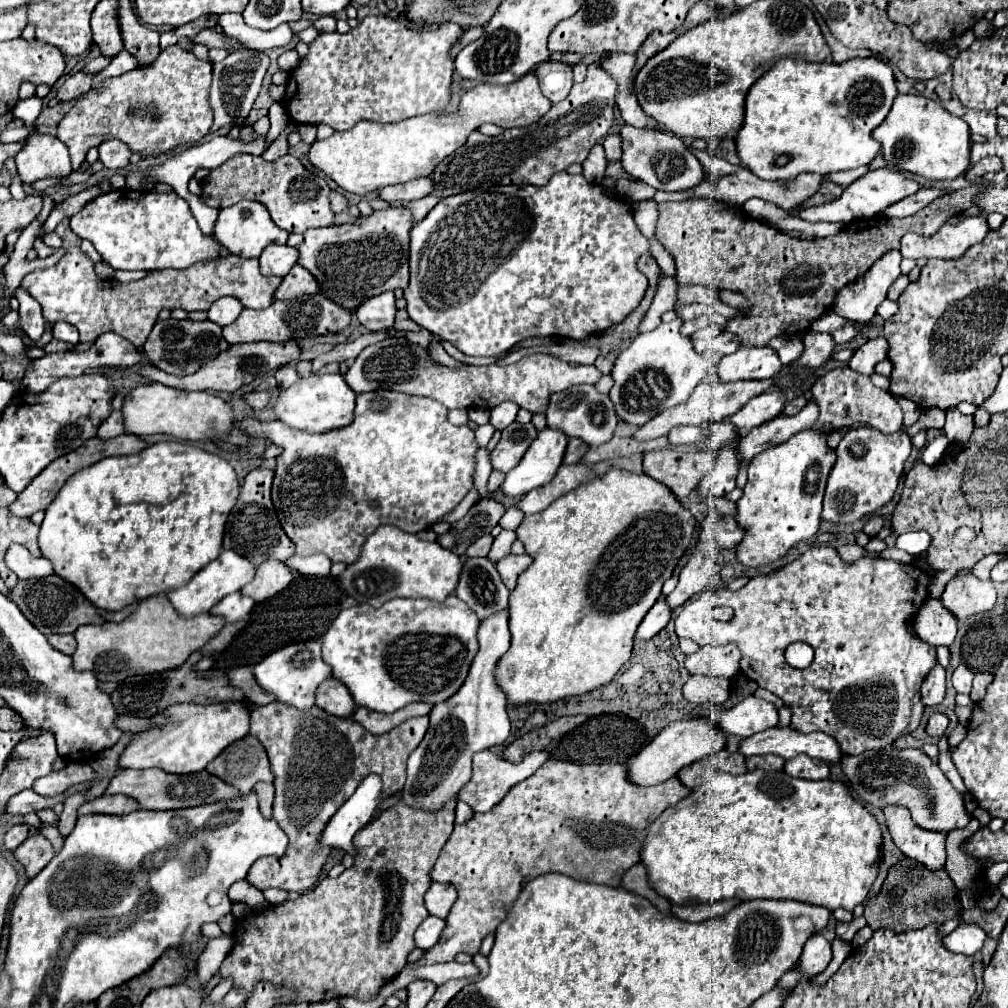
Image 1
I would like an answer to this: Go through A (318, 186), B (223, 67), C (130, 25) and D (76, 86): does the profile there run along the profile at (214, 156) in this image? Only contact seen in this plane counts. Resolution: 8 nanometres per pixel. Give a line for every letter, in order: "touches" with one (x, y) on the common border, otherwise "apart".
A: touches (236, 154)
B: touches (246, 141)
C: apart
D: apart

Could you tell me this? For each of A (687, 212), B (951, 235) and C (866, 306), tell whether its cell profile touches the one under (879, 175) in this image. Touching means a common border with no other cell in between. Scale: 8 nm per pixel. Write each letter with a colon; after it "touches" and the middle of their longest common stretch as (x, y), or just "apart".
A: touches (860, 220)
B: apart
C: apart

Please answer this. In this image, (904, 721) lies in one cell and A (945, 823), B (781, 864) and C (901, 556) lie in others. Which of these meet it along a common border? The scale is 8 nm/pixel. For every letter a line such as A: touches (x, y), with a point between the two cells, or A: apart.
A: touches (867, 750)
B: apart
C: touches (895, 560)

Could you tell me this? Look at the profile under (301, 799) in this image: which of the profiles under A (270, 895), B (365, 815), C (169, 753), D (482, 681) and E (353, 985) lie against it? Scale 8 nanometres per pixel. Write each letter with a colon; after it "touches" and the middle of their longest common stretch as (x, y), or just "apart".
A: touches (277, 888)
B: touches (345, 801)
C: touches (249, 720)
D: touches (413, 751)
E: touches (310, 888)

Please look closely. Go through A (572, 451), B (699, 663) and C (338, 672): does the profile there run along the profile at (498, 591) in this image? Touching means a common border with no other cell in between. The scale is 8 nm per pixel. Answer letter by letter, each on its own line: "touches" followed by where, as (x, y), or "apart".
A: apart
B: apart
C: touches (468, 605)

